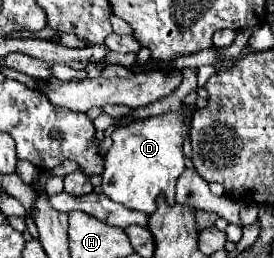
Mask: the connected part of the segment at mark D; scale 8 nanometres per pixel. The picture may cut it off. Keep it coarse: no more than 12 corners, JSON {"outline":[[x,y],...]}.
{"outline":[[184,111],[112,133],[102,191],[152,215],[184,171]]}

